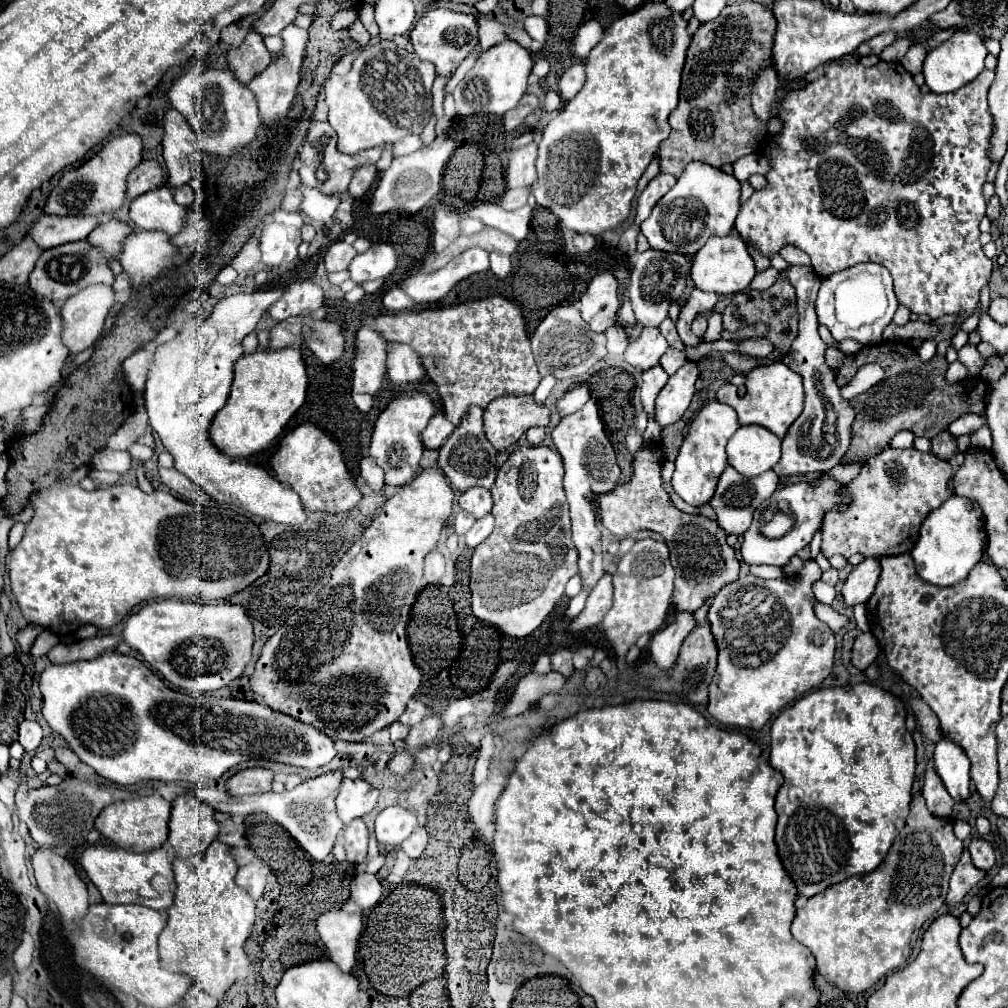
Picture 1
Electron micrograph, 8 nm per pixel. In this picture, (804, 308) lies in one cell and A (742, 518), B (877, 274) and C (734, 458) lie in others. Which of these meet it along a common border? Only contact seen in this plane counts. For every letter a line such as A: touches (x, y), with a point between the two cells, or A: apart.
A: touches (776, 473)
B: touches (815, 301)
C: touches (780, 454)

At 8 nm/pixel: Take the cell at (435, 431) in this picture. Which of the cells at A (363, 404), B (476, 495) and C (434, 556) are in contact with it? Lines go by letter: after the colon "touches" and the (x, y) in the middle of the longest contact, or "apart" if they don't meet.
A: apart
B: apart
C: apart

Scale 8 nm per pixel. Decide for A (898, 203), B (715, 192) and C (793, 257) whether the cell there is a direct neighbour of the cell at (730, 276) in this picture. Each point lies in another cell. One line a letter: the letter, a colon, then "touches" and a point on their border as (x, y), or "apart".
A: touches (744, 240)
B: touches (709, 239)
C: apart

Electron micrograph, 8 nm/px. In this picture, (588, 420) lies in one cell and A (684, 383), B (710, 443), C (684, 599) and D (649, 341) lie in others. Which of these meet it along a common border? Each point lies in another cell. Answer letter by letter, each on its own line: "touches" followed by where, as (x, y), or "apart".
A: apart
B: apart
C: touches (608, 492)
D: apart

